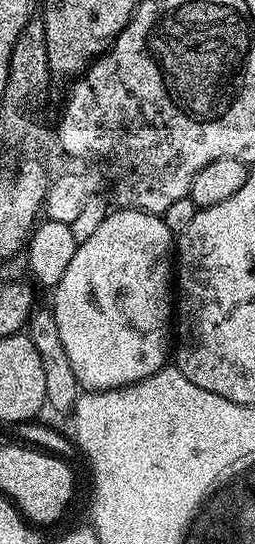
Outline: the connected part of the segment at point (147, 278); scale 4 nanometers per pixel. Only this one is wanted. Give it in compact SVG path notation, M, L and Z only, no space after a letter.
M113 209L106 214L102 224L91 233L90 238L77 245L74 260L66 264L66 272L62 272L62 280L58 280L51 294L50 309L58 324L58 337L62 339L62 348L66 348L66 360L70 360L70 368L74 368L76 381L85 391L116 390L119 386L129 386L154 376L154 372L164 369L169 361L170 343L174 338L174 231L166 228L164 219L159 214L151 214L145 210Z

